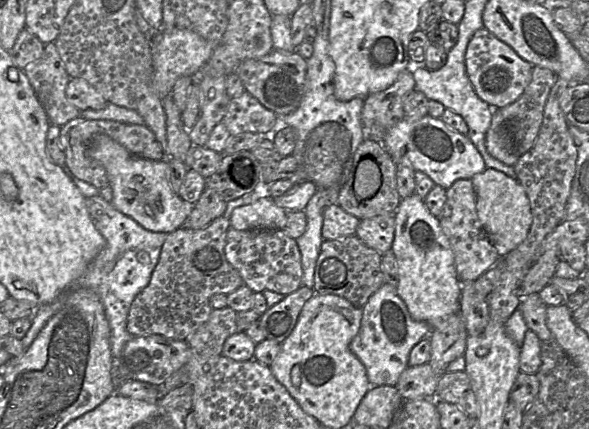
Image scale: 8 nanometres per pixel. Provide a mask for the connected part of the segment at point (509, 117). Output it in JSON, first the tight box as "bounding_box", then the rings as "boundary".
{"bounding_box":[500,66,558,155],"boundary":[[[533,66],[531,82],[522,95],[515,102],[500,108],[500,113],[512,135],[519,155],[530,150],[537,139],[543,121],[545,103],[557,78],[558,76],[550,69]]]}

